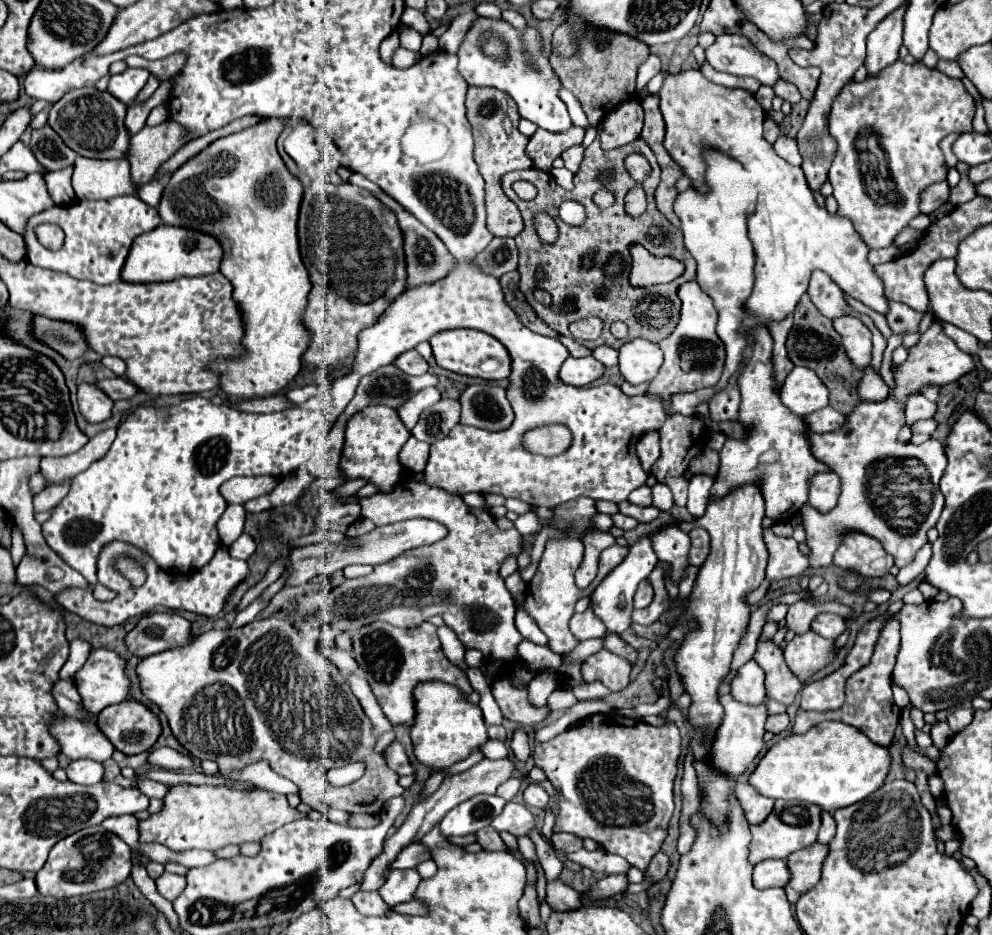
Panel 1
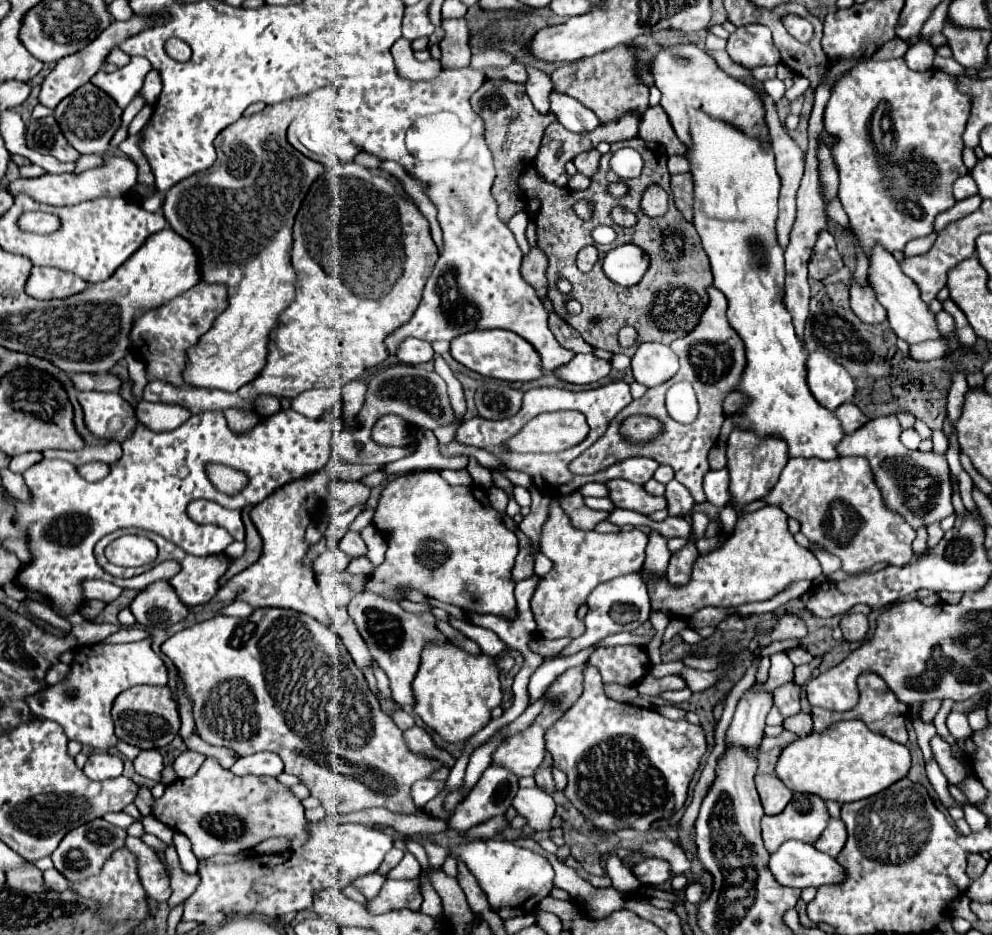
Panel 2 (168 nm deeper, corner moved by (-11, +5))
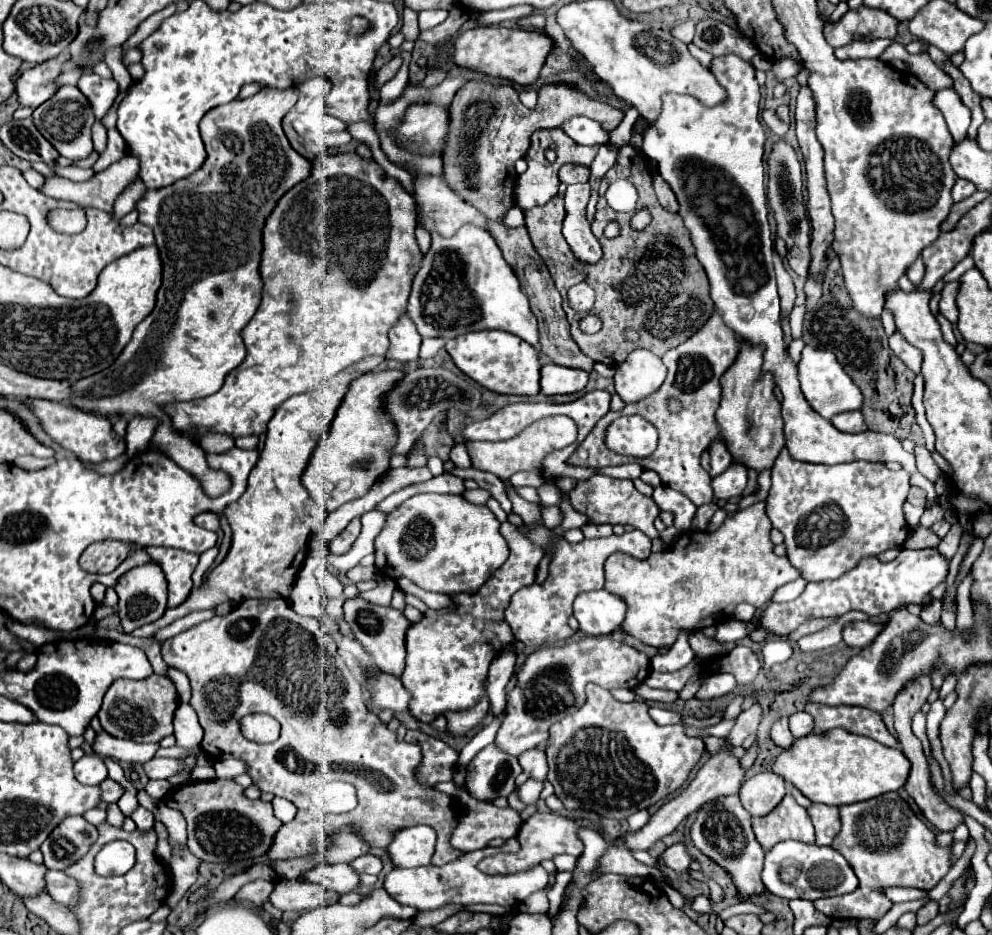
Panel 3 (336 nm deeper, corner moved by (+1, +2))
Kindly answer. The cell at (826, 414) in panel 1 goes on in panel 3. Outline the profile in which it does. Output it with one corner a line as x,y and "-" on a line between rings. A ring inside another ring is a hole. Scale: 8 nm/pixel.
856,410
856,412
836,414
830,422
832,422
838,430
842,430
842,432
864,432
864,430
866,430
864,418
862,418
862,414
860,414
858,410

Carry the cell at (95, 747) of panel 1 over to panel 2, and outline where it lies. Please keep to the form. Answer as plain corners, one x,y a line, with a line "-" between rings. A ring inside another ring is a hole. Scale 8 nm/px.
150,639
134,643
94,643
94,645
76,645
72,649
74,659
68,675
56,685
48,685
38,695
26,697
30,711
36,717
52,719
64,727
68,739
80,741
94,749
110,749
116,745
114,723
110,709
118,693
134,685
166,685
168,669
162,657
152,649

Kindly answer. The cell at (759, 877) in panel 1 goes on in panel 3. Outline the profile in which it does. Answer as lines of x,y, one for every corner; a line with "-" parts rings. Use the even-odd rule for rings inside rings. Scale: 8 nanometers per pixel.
794,840
778,842
772,850
766,852
762,882
768,892
788,900
792,898
818,900
826,896
840,896
852,892
858,886
858,878
852,872
850,864
842,858
842,854
838,854
830,846
816,846

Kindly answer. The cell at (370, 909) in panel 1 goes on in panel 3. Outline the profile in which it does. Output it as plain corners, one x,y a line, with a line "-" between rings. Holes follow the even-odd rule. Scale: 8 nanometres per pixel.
320,864
306,874
302,874
308,882
318,882
326,886
328,890
334,890
338,894
352,892
360,886
360,876
350,864

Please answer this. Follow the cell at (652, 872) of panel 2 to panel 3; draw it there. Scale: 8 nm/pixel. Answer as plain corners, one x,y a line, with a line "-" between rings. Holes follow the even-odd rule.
674,844
674,846
666,848
664,854
658,858
658,864
662,858
664,858
664,866
674,872
684,872
688,868
688,864
692,862
692,858
686,854
684,844

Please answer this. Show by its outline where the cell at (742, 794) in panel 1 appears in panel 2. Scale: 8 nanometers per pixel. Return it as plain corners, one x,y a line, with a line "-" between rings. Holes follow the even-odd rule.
756,775
754,781
766,815
778,815
792,799
792,791
776,775

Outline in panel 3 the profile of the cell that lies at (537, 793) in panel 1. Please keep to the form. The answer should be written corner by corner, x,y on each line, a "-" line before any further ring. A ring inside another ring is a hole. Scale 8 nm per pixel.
538,748
526,752
526,754
520,754
518,756
518,762
524,770
524,774
528,774
530,778
538,780
538,782
544,782
546,780
546,774
548,774
548,764
546,764
546,754

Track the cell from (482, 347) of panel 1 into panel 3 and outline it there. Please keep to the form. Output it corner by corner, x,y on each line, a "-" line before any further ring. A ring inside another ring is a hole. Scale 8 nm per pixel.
486,330
468,332
446,342
446,350
454,364
480,386
498,394
532,396
540,392
540,358
538,352
510,332

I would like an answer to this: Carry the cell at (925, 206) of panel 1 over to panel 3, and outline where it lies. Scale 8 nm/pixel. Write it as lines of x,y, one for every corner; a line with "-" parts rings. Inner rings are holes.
958,178
956,184
952,186
952,200
954,200
954,202
960,202
960,200
972,196
974,192
976,192
976,190
974,190
974,186
970,186
970,182

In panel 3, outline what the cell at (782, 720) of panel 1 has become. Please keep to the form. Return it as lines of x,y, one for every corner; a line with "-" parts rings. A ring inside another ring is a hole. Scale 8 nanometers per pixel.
796,712
790,716
790,732
794,738
802,738
802,736
810,734
812,726
814,726
814,720
806,712

